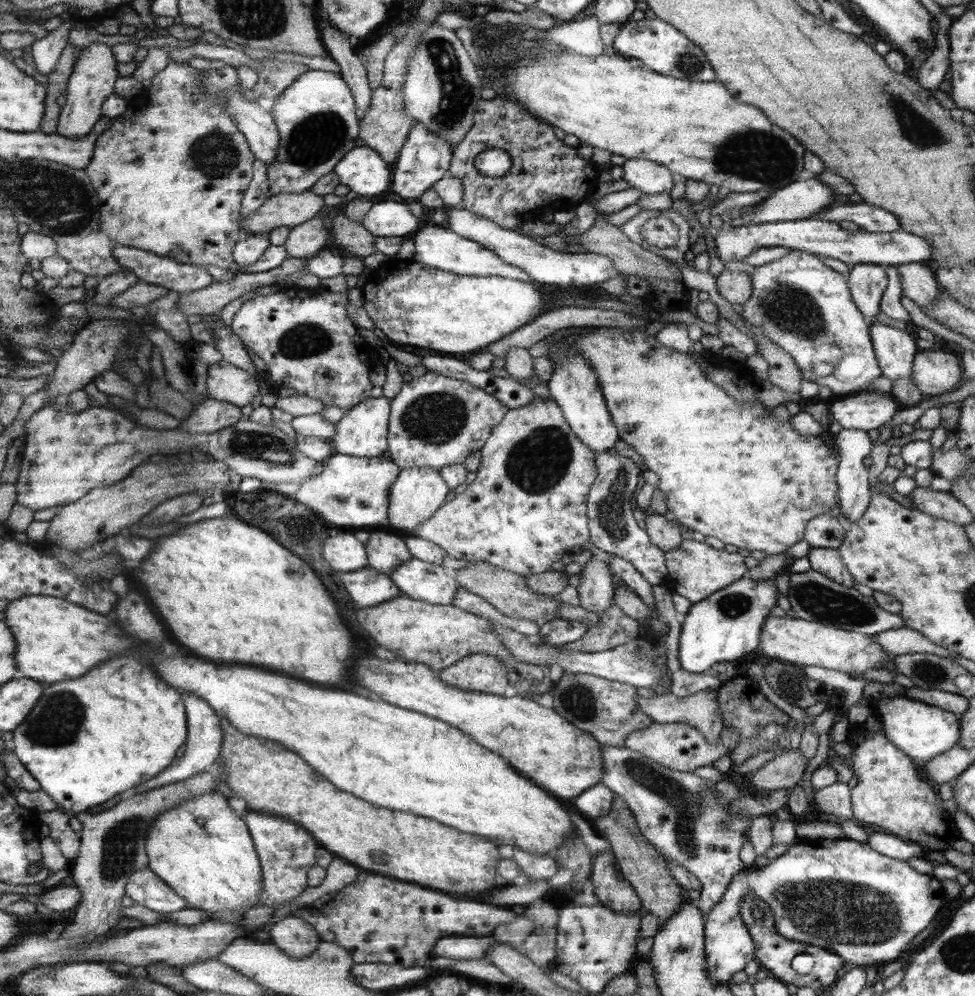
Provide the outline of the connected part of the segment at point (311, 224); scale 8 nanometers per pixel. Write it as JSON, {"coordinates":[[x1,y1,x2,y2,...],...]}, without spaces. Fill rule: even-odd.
{"coordinates":[[316,216,303,225,292,227,287,241,283,245,289,250,289,257,310,258,322,250,330,234,324,218]]}

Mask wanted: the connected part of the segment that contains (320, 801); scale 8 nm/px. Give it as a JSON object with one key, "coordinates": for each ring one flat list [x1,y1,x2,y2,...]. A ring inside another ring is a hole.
{"coordinates":[[226,717,220,718,220,726,224,735,219,758,226,772,230,772,226,776,226,784,236,796,246,800,250,810,268,812,268,814,296,822,298,826,306,828,306,832,310,832,310,836,318,842,320,847,326,848,335,857,340,857,376,875,393,877,444,892,453,897,460,896,460,898,470,898,470,900,472,896,479,898,479,896,489,894,490,891,500,889,498,866,501,864,502,857,499,854,498,844,474,834,460,832,430,817,416,816,414,813,368,804,348,792,334,788,324,776,314,772,312,766,308,766,298,754,282,748,280,744,274,744,256,736,247,736,246,733,234,727]]}

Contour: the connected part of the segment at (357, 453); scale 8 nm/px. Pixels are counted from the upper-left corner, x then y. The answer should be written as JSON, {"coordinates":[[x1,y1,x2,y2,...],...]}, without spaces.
{"coordinates":[[370,397,352,407,337,422,337,435,332,440,335,452,360,458,382,457,386,452,386,434,389,434,388,414,392,414,392,400,389,397]]}

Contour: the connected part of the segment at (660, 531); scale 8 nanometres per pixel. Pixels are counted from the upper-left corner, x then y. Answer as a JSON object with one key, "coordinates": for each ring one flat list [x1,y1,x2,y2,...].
{"coordinates":[[652,512,647,513,644,520,646,533,649,535,652,544,658,546,664,552,672,551,682,544,682,528,677,522,670,522,664,518,664,515,658,515]]}

